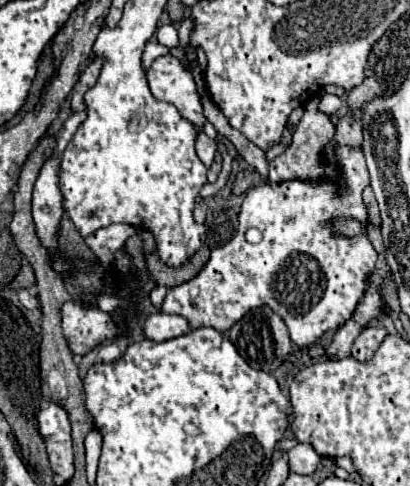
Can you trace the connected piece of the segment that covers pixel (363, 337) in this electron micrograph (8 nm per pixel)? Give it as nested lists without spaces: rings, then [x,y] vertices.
[[[368,326],[356,340],[352,346],[352,358],[356,358],[358,362],[368,362],[374,352],[378,350],[378,346],[382,344],[382,340],[386,338],[386,330],[382,326]]]

